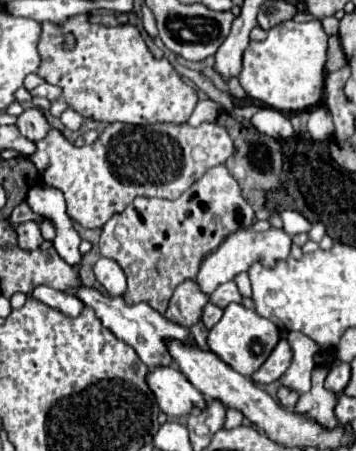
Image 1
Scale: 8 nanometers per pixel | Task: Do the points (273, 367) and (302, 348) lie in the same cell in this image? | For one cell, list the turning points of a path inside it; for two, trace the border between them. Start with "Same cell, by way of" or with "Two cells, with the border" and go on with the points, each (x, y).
Two cells, with the border (279, 380), (283, 376), (283, 373), (285, 373), (285, 371), (289, 368), (289, 365), (292, 361), (291, 344), (287, 341), (286, 338)

